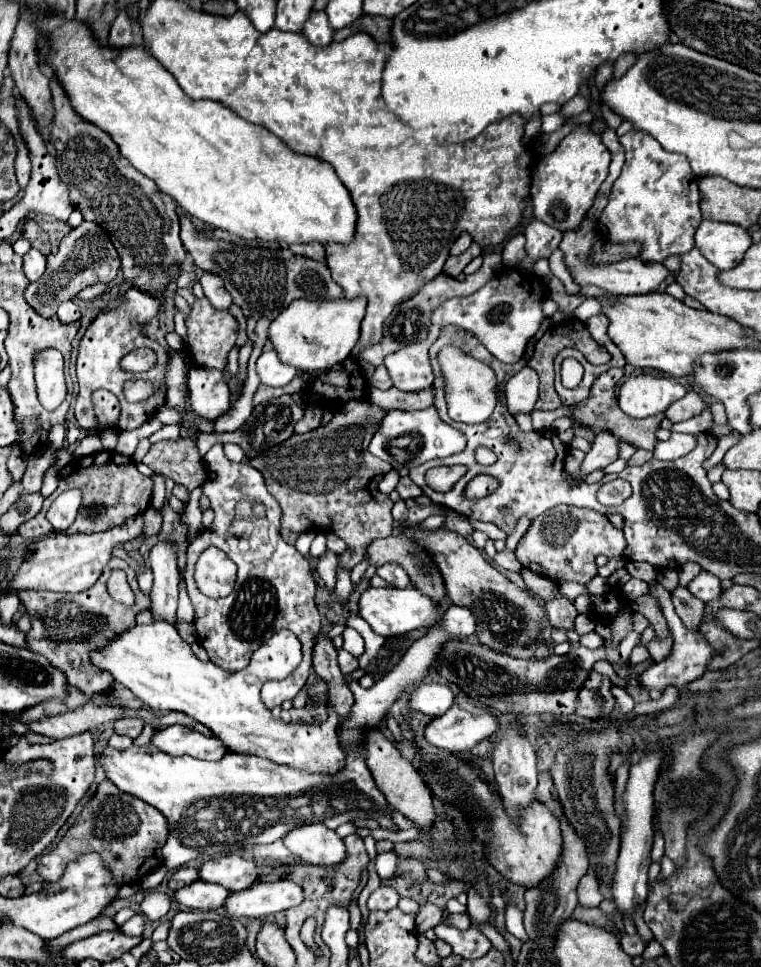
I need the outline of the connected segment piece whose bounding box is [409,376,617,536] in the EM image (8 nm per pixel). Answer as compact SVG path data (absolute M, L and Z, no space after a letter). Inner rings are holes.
M435 378L435 408L439 412L439 418L443 422L447 422L449 426L457 428L459 432L465 434L467 438L467 446L463 452L459 454L453 454L449 458L443 458L439 460L439 466L455 466L455 464L463 464L467 466L467 474L449 490L449 492L435 492L431 490L423 476L429 468L433 468L431 462L425 462L421 466L415 466L409 476L411 480L423 490L425 496L429 496L433 502L445 506L445 508L451 508L455 512L459 512L461 516L469 518L469 520L481 520L481 522L491 522L495 524L499 530L503 530L507 536L515 532L517 528L517 520L521 516L529 516L529 518L535 518L539 516L541 512L553 508L553 504L575 504L575 506L583 506L583 508L591 508L595 512L601 512L601 514L615 514L617 508L615 506L603 506L597 502L595 498L595 492L599 490L601 482L599 484L587 484L587 482L575 482L573 478L567 478L565 474L565 458L567 458L567 452L569 448L561 442L559 434L555 434L553 430L545 430L545 432L523 432L517 424L517 420L509 414L507 410L507 404L503 402L497 402L493 414L489 416L489 420L481 422L481 424L461 424L461 422L455 422L449 418L447 414L447 404L445 404L445 386L443 386L443 378ZM479 446L485 446L489 448L493 454L497 454L497 462L491 464L491 466L481 466L477 460L475 460L475 450ZM475 474L491 474L495 478L499 478L501 486L487 498L481 498L481 500L465 500L463 496L463 488L465 484L475 476ZM499 506L509 506L511 508L511 516L507 520L501 518L499 514Z

